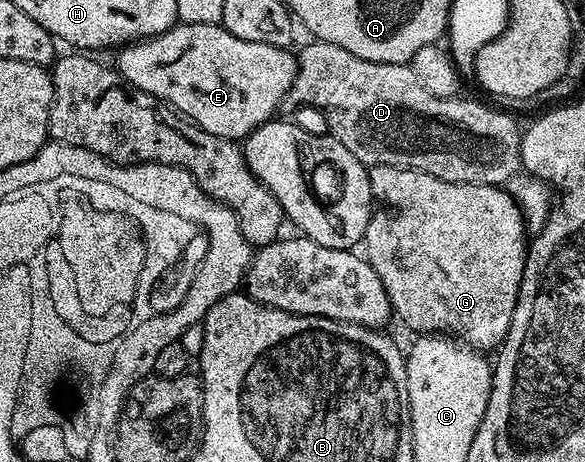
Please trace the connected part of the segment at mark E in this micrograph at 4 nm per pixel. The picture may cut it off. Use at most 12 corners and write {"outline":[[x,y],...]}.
{"outline":[[177,23],[123,46],[125,81],[210,135],[273,120],[296,78],[279,45]]}

